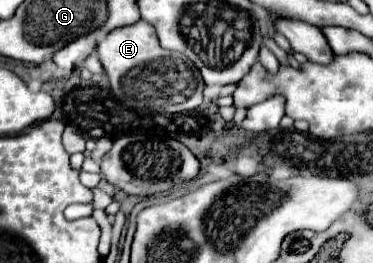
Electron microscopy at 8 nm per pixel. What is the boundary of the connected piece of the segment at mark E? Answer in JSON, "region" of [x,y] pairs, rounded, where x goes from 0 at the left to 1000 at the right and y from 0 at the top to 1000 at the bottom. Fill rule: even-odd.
{"region":[[[389,80],[298,118],[260,171],[260,202],[292,293],[298,346],[362,422],[469,437],[517,422],[544,384],[544,300],[534,262],[512,232],[496,232],[491,209],[437,186],[416,110]]]}

